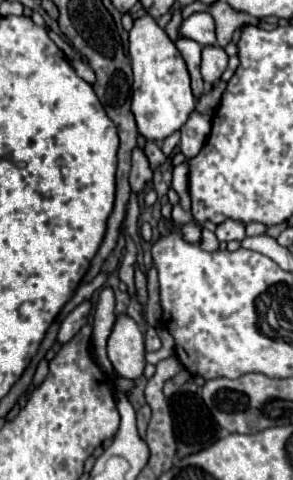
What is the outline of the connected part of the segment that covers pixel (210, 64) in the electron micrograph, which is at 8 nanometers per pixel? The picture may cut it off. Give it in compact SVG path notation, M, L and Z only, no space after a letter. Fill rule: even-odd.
M205 46L203 48L203 60L201 60L201 76L205 84L213 84L221 78L221 74L227 68L227 54L221 46Z

